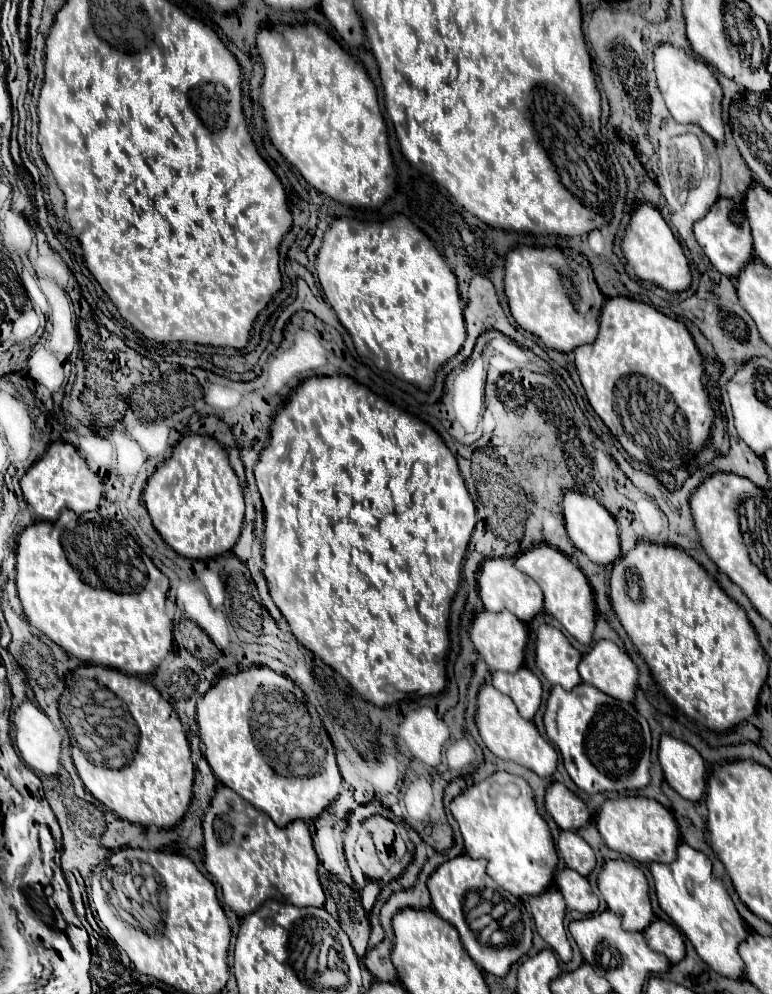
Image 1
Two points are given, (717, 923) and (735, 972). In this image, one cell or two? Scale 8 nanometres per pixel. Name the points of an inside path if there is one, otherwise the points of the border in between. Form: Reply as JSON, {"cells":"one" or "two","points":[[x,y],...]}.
{"cells":"one","points":[[724,959]]}

